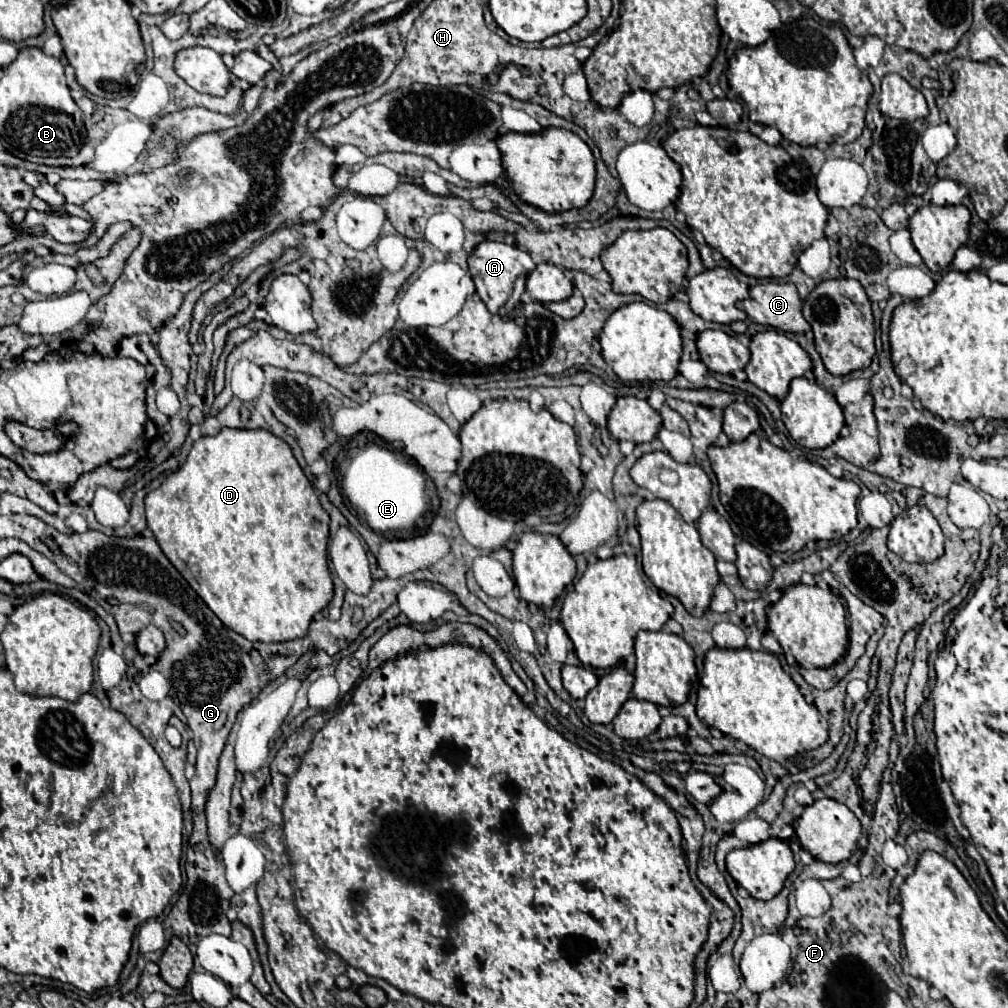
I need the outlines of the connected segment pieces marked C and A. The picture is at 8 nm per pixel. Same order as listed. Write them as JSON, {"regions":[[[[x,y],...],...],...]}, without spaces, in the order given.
{"regions":[[[[770,280],[767,284],[753,286],[749,298],[737,302],[736,306],[747,312],[749,320],[763,326],[773,326],[781,332],[803,334],[809,322],[801,314],[801,298],[795,284]]],[[[497,240],[479,242],[469,256],[469,272],[477,286],[477,294],[481,296],[481,300],[487,304],[487,308],[493,314],[499,314],[501,308],[507,304],[507,300],[511,298],[515,290],[517,278],[527,278],[527,274],[533,272],[533,268],[535,268],[535,262],[531,260],[529,252],[519,250],[513,244],[505,244]]]]}

